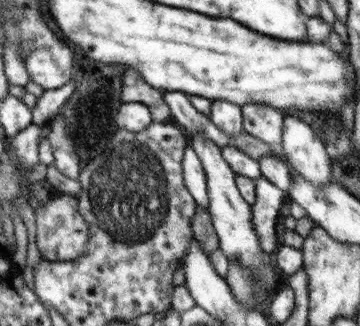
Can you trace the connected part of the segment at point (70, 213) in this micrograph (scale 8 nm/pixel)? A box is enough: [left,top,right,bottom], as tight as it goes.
[36,193,89,262]

